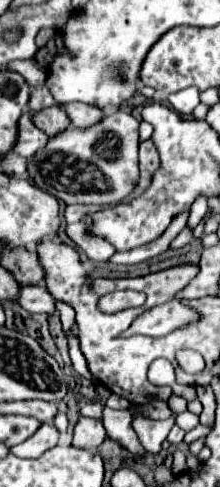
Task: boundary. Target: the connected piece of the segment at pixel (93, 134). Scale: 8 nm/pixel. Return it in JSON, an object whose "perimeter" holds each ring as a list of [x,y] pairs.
{"perimeter":[[[116,111],[112,115],[106,115],[98,125],[90,129],[70,127],[60,135],[52,137],[48,145],[34,155],[36,167],[28,165],[28,171],[40,189],[54,195],[56,199],[62,199],[66,205],[72,205],[72,203],[114,205],[114,203],[120,203],[124,197],[128,197],[138,183],[138,145],[140,145],[138,121],[130,113]]]}

